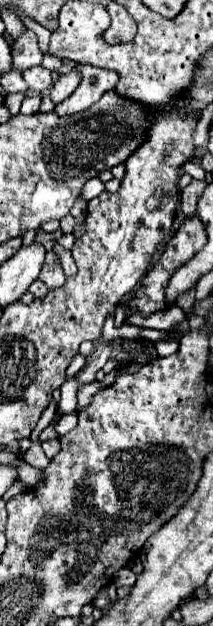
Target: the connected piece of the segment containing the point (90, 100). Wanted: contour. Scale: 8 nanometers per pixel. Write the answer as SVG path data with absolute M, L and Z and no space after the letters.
M83 65L79 69L81 69L83 79L81 79L77 91L73 91L73 95L69 95L69 99L61 101L55 107L57 115L73 115L73 113L85 111L87 107L97 103L103 93L107 93L109 89L115 89L115 85L119 81L119 75L115 71L99 69L93 65Z

